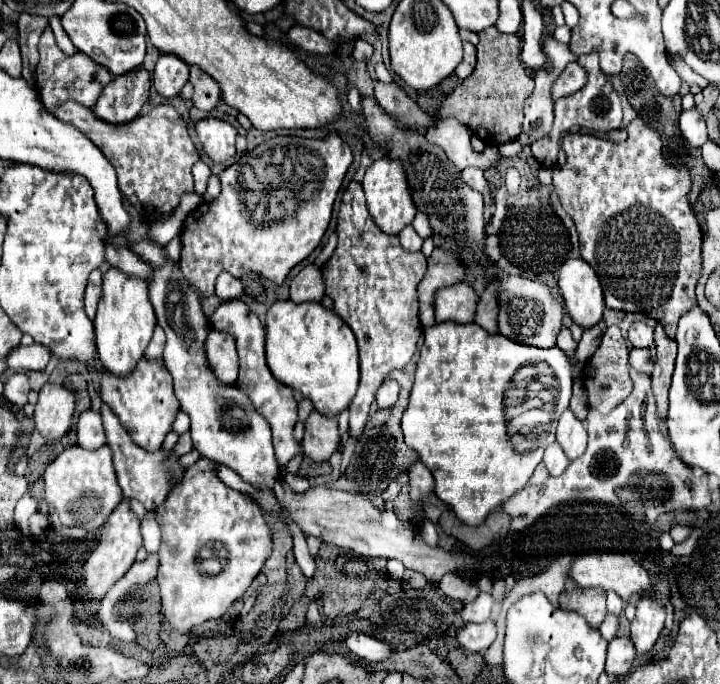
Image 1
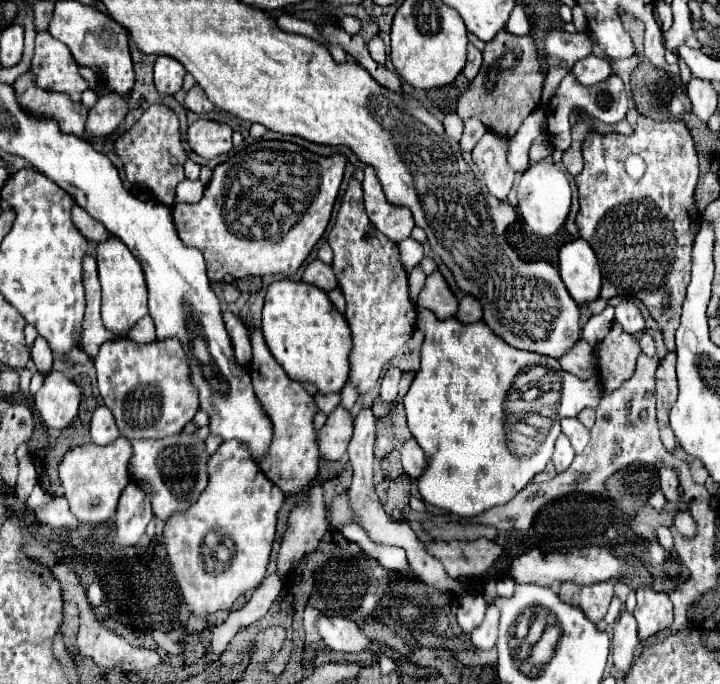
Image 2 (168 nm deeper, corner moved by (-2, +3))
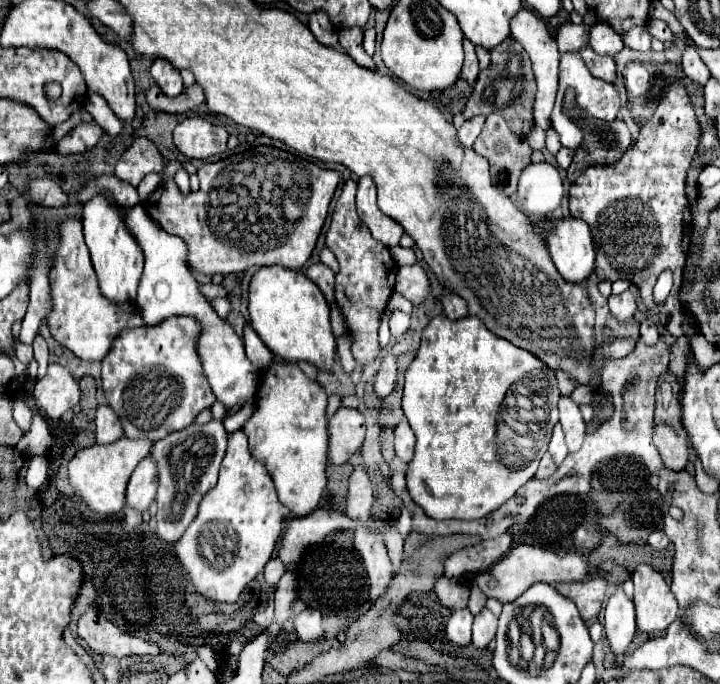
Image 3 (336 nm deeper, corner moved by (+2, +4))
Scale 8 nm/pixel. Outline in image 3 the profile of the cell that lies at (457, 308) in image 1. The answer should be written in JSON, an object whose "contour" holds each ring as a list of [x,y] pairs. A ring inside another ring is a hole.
{"contour":[[[419,264],[401,266],[397,272],[395,290],[413,304],[423,304],[431,294],[431,282]]]}

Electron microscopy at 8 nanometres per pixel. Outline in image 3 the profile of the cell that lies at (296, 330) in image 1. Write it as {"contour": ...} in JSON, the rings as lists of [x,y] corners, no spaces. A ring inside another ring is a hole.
{"contour":[[[283,266],[261,268],[251,280],[249,314],[251,328],[277,358],[287,362],[309,362],[317,370],[331,372],[335,362],[335,336],[331,330],[329,304],[303,272]]]}

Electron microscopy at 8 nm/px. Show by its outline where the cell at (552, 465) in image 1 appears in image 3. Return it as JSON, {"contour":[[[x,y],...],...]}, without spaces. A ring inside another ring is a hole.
{"contour":[[[557,424],[555,426],[555,430],[553,430],[553,438],[551,438],[551,442],[549,442],[549,454],[553,456],[553,462],[557,464],[557,466],[561,466],[561,462],[565,460],[565,456],[567,456],[567,446],[565,446],[565,438],[563,438],[563,430],[561,430],[561,426]]]}

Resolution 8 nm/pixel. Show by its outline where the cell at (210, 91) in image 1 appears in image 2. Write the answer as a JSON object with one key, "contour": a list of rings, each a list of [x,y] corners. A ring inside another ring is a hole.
{"contour":[[[195,85],[191,91],[185,95],[185,107],[193,113],[209,113],[213,111],[213,103],[207,99],[207,95],[201,91],[199,85]]]}

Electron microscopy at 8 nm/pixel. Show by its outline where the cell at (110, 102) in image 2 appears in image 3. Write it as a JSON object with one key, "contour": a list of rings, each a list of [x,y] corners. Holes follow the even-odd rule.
{"contour":[[[89,122],[89,124],[79,124],[75,126],[65,138],[63,142],[59,142],[57,150],[61,154],[77,154],[77,152],[85,152],[89,148],[93,148],[103,136],[103,128],[97,122]]]}

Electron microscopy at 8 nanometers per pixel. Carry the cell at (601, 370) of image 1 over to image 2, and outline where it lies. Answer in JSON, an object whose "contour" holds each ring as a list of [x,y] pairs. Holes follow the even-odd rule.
{"contour":[[[615,323],[605,339],[597,345],[597,353],[601,361],[601,383],[605,391],[613,391],[613,387],[617,389],[633,375],[641,347],[635,335],[625,333]]]}

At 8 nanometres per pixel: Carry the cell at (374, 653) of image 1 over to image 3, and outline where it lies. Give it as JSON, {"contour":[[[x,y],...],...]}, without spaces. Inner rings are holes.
{"contour":[[[305,608],[301,614],[297,614],[293,618],[293,622],[295,622],[295,630],[303,642],[319,642],[325,638],[325,632],[321,626],[323,616],[319,614],[319,610]]]}

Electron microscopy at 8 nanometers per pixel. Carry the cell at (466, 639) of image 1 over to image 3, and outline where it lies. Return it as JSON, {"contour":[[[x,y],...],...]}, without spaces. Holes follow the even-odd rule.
{"contour":[[[481,610],[475,616],[475,624],[473,624],[473,646],[477,648],[485,648],[497,630],[497,616],[491,610]]]}

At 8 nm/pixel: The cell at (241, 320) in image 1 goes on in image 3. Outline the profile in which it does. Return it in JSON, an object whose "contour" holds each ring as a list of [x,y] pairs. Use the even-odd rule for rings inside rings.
{"contour":[[[273,360],[263,372],[253,416],[243,426],[253,458],[263,462],[275,482],[279,500],[295,516],[307,516],[313,512],[327,484],[325,466],[329,434],[325,406],[325,390],[317,382],[309,380],[297,364]]]}

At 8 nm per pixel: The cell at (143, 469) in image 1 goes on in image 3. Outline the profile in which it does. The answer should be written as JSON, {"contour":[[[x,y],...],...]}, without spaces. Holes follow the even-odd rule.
{"contour":[[[211,420],[203,426],[191,424],[183,430],[167,434],[151,446],[149,458],[157,464],[159,488],[157,488],[157,536],[165,542],[177,542],[183,530],[197,514],[201,498],[217,484],[219,464],[225,456],[227,432],[221,420]]]}

